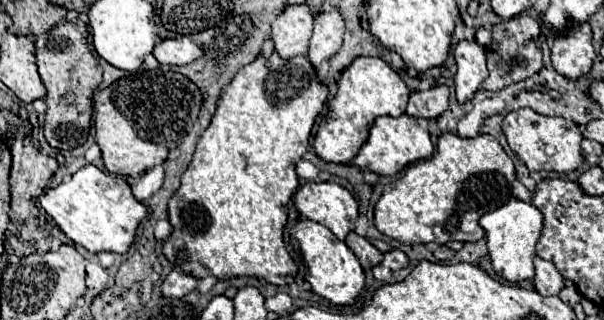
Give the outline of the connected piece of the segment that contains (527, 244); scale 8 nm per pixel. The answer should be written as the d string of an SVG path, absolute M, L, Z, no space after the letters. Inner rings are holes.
M510 199L500 209L482 215L480 225L486 231L488 241L488 255L492 261L492 269L496 275L502 275L510 283L518 283L524 279L534 277L534 245L542 233L542 213L532 205L518 199Z

